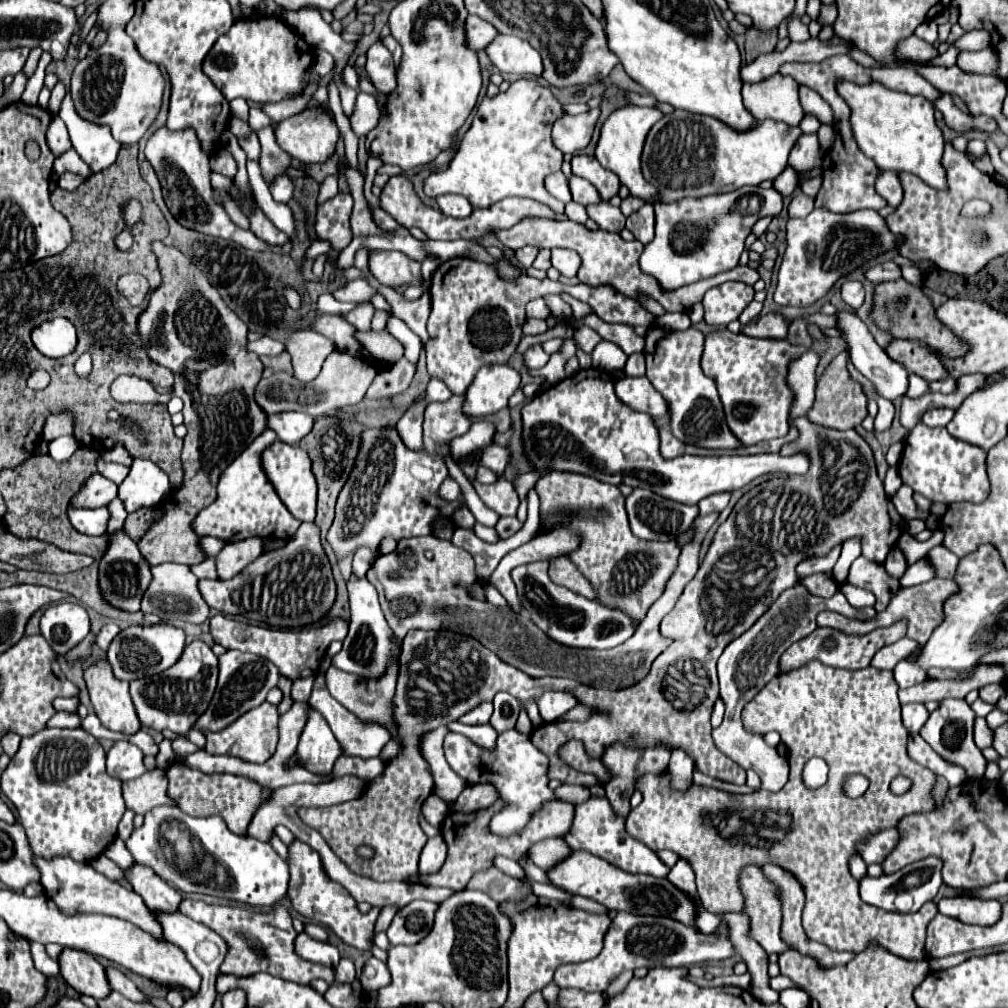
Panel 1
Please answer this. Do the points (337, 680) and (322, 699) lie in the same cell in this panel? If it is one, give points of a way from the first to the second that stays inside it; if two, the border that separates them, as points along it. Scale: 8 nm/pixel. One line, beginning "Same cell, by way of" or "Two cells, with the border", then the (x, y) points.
Two cells, with the border (325, 674), (330, 694), (344, 708), (347, 708), (354, 716), (360, 717), (360, 720), (367, 723), (380, 723), (382, 726), (388, 727)

